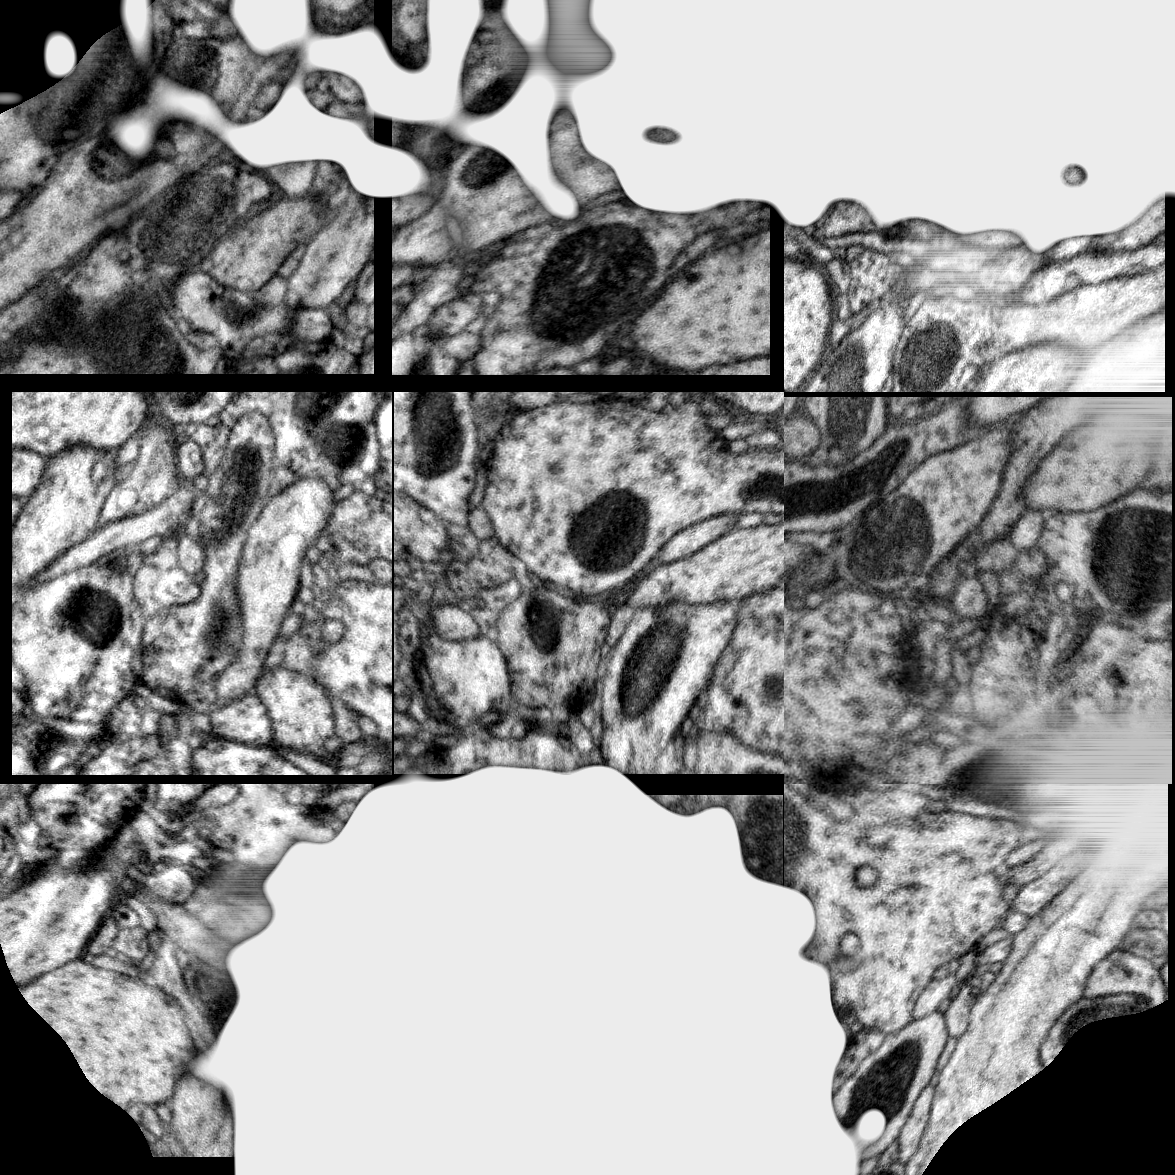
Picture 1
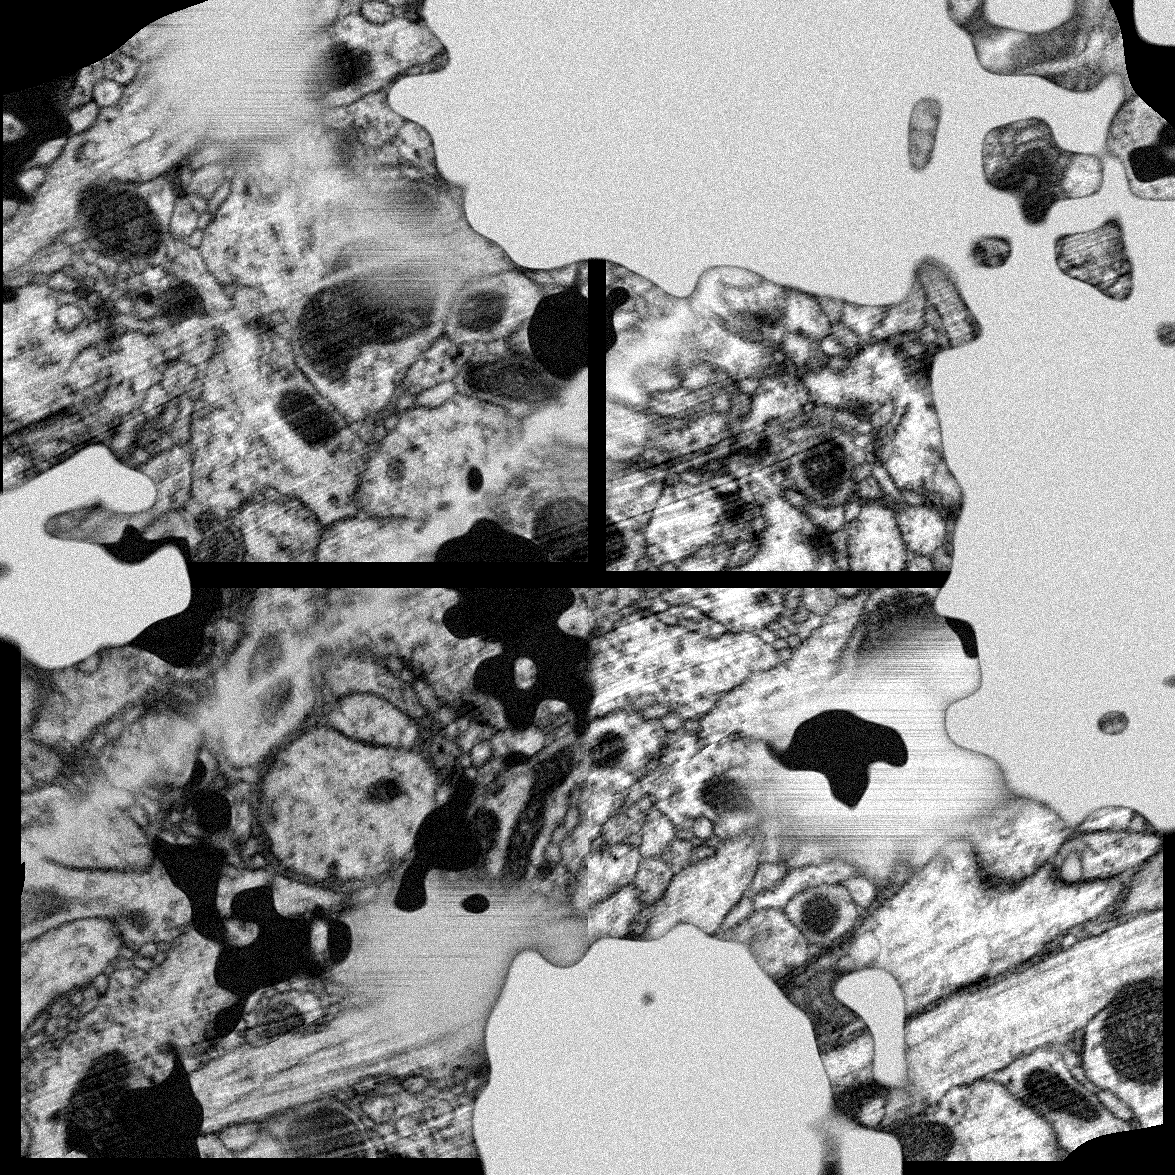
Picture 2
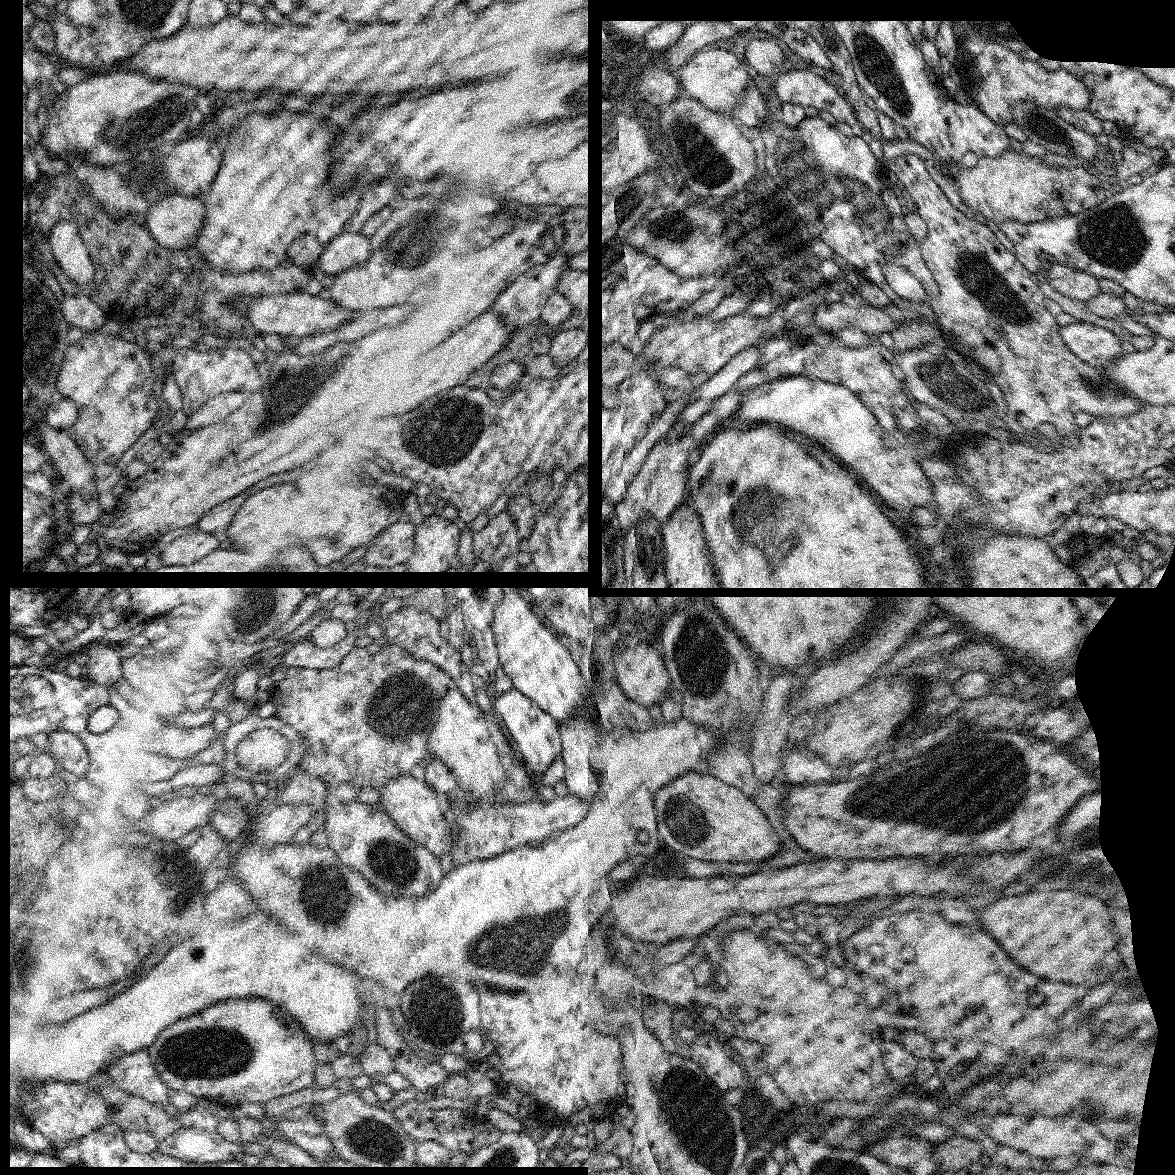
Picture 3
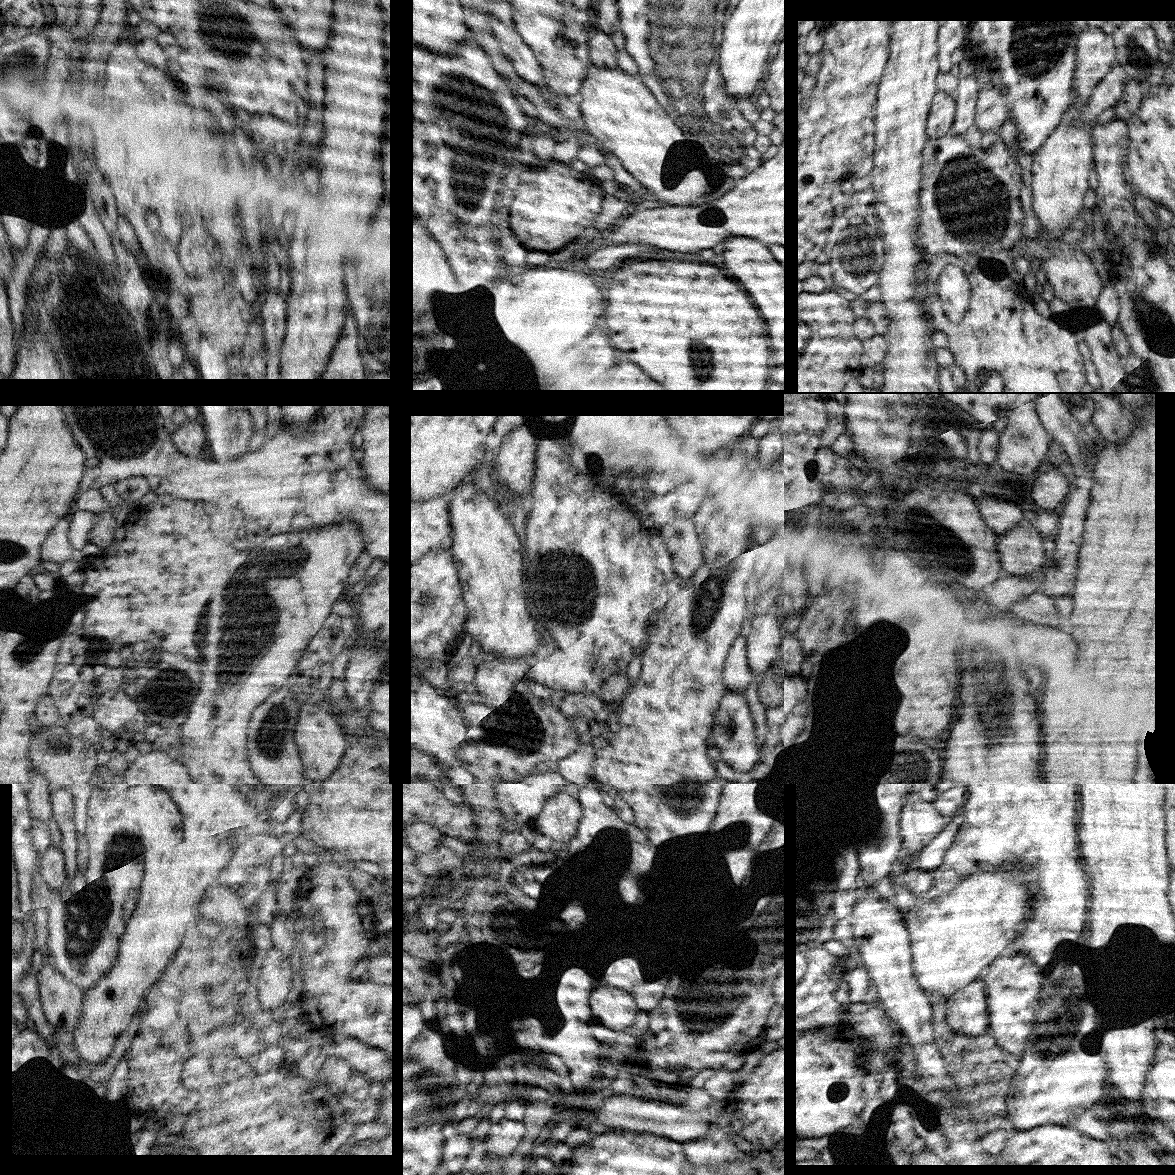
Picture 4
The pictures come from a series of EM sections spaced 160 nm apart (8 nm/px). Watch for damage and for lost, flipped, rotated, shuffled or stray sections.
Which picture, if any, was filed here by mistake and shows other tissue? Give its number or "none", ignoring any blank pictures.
none

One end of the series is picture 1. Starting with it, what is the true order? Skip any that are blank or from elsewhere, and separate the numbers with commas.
1, 2, 4, 3

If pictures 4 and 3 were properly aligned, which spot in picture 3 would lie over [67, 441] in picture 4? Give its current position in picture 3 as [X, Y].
[664, 1158]

